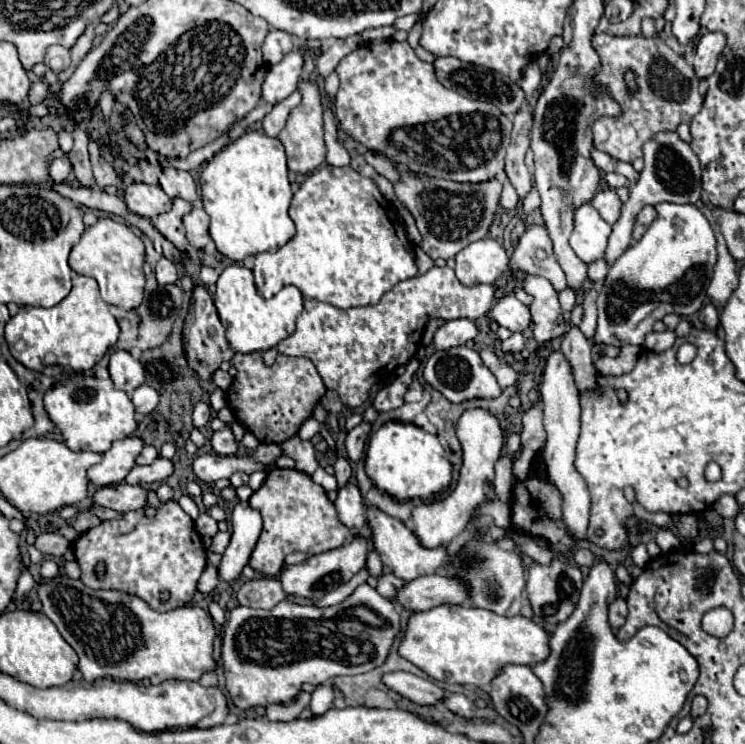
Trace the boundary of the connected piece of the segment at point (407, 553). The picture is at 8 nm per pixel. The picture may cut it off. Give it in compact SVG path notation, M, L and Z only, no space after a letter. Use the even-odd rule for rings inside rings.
M369 508L369 526L371 526L371 532L373 532L373 544L375 544L375 550L379 552L383 564L387 568L391 568L391 572L399 578L403 578L405 582L411 582L419 576L425 576L425 574L435 574L441 564L445 562L445 558L449 556L447 552L447 546L437 546L437 548L425 548L419 538L415 536L413 530L409 530L403 522L379 512L377 508Z

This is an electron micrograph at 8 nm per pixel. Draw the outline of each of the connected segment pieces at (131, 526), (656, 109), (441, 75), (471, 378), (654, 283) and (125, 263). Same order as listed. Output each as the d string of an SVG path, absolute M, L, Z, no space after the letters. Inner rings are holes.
M175 500L159 506L153 518L147 518L143 512L127 512L121 520L105 520L81 534L73 544L73 550L81 566L81 582L85 586L95 590L121 590L139 596L159 612L187 604L193 598L197 580L207 564L201 536L197 534L193 520ZM99 560L107 564L107 574L103 580L97 580L93 574L93 566ZM161 592L169 592L167 602L161 600Z
M595 34L593 36L593 48L597 50L601 58L601 74L595 78L607 92L621 104L623 114L619 118L599 118L593 124L593 136L595 136L595 148L601 152L607 152L615 160L621 162L633 162L635 158L641 156L641 146L657 132L661 130L675 130L681 122L689 122L703 104L703 96L699 94L699 80L695 78L693 66L673 52L661 36L645 38L643 34L637 36L611 36L611 34ZM633 72L637 76L637 90L629 90L625 82L625 74Z
M453 56L437 58L433 66L435 66L437 80L443 86L447 86L447 88L459 92L461 96L471 98L471 100L483 100L483 102L495 104L495 108L499 108L505 116L515 116L515 112L519 112L519 108L523 108L523 104L525 104L523 88L517 82L513 82L511 78L507 78L507 76L495 72L495 70L475 66L475 64L465 64L459 58L453 58Z
M455 346L449 350L433 352L423 370L425 370L425 380L451 402L463 402L471 398L495 398L501 394L501 388L495 376L483 364L479 352L467 346Z
M661 202L655 206L655 210L657 218L645 236L629 246L609 268L605 286L597 300L599 320L593 342L605 342L613 346L641 346L655 320L661 320L671 312L689 316L705 302L705 290L711 282L717 262L717 240L707 216L693 204ZM677 220L683 224L679 226ZM615 338L621 344L615 344Z
M99 218L97 224L89 226L83 232L79 244L71 250L68 259L69 266L76 273L95 278L100 295L105 296L107 304L115 304L125 310L137 308L143 300L143 286L145 286L143 262L145 262L145 246L141 238L135 236L127 224L115 222L111 218Z

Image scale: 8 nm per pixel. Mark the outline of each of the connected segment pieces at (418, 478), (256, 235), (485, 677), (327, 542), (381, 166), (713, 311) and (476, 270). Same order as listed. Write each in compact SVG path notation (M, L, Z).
M385 422L369 438L365 472L375 486L397 500L431 498L435 492L451 484L451 462L435 434L425 432L415 424Z
M257 130L245 132L205 164L199 182L205 212L211 218L209 234L229 260L241 262L259 252L279 250L295 236L295 224L287 214L293 192L285 150L277 138Z
M439 606L427 612L413 612L407 620L399 656L413 662L429 678L449 684L469 684L489 688L491 678L505 664L537 664L549 656L547 632L533 620L499 616L475 606Z
M271 470L263 486L249 498L249 504L263 516L263 532L249 566L263 576L277 576L283 570L285 556L291 552L305 552L309 556L327 552L339 548L351 536L351 530L339 522L335 506L325 490L299 470Z
M367 152L367 154L365 154L367 162L369 162L369 164L379 172L379 174L383 174L389 182L397 182L397 178L399 178L399 176L397 176L397 170L393 168L393 164L391 164L387 158L383 158L383 156L379 156L379 154L375 154L375 156L373 156L375 160L371 160L369 156L371 156L371 154Z
M713 304L703 306L703 308L699 310L699 318L701 318L701 322L703 322L707 328L711 328L711 330L715 330L715 328L719 326L719 312L717 312L717 308L715 308Z
M495 238L471 242L455 256L455 274L461 284L489 284L507 268L509 256Z

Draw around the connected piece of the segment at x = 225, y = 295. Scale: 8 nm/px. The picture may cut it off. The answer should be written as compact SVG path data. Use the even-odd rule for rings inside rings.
M231 264L221 272L217 280L215 306L221 324L227 330L227 342L231 344L231 350L239 354L249 354L249 352L265 352L295 332L297 316L303 310L303 296L295 286L285 286L273 298L265 300L255 290L253 272L247 270L245 266Z

